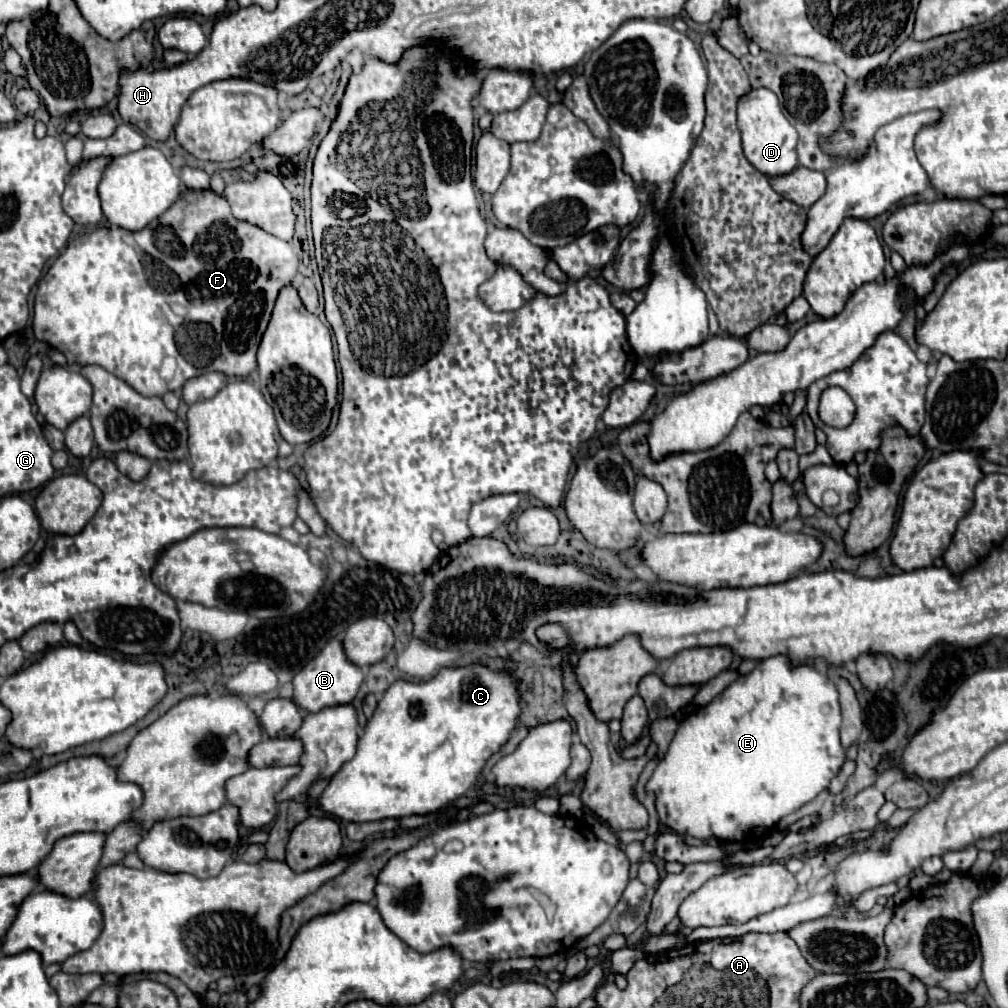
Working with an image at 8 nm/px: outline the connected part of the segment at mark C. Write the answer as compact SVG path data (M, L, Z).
M472 664L472 666L464 666L464 668L442 668L432 680L428 682L404 682L398 680L394 682L386 694L382 696L382 700L378 702L372 718L368 718L364 732L358 738L358 752L352 760L348 760L328 782L328 786L324 788L324 792L318 798L320 810L324 810L326 814L332 814L344 822L380 822L384 818L402 818L402 816L412 816L412 814L430 814L436 812L440 808L446 808L452 800L464 796L476 782L480 770L484 768L486 760L492 756L492 752L498 752L500 746L508 740L508 736L514 732L516 728L516 718L520 714L520 698L516 694L514 688L514 680L510 678L508 672L492 672L490 668L482 666L482 664Z

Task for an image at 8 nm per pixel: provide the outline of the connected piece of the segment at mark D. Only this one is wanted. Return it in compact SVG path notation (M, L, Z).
M766 88L750 90L750 94L746 94L738 102L738 128L742 132L744 156L760 174L764 174L768 178L776 178L776 176L792 174L798 168L798 160L796 160L798 132L784 118L774 92L770 92Z

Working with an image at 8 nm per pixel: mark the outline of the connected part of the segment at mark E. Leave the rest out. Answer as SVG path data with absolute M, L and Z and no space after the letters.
M784 656L766 658L766 660L758 662L752 672L740 676L722 694L718 694L708 706L700 708L698 712L688 716L678 726L666 756L658 762L652 778L646 784L646 792L654 792L654 796L656 796L656 812L658 812L660 822L664 826L668 826L670 830L674 830L676 834L680 834L680 836L706 838L706 840L708 838L716 838L716 840L722 840L722 842L746 842L746 840L758 838L762 834L772 832L782 816L792 814L794 810L802 808L806 802L816 798L822 790L828 788L830 780L838 774L840 766L846 760L846 756L844 756L846 752L844 752L844 748L840 744L840 736L838 736L840 722L842 722L842 718L840 718L840 706L838 706L838 692L836 692L836 686L830 682L830 678L826 674L820 674L810 664L802 664L802 666L790 668L788 666L788 658L784 658Z

